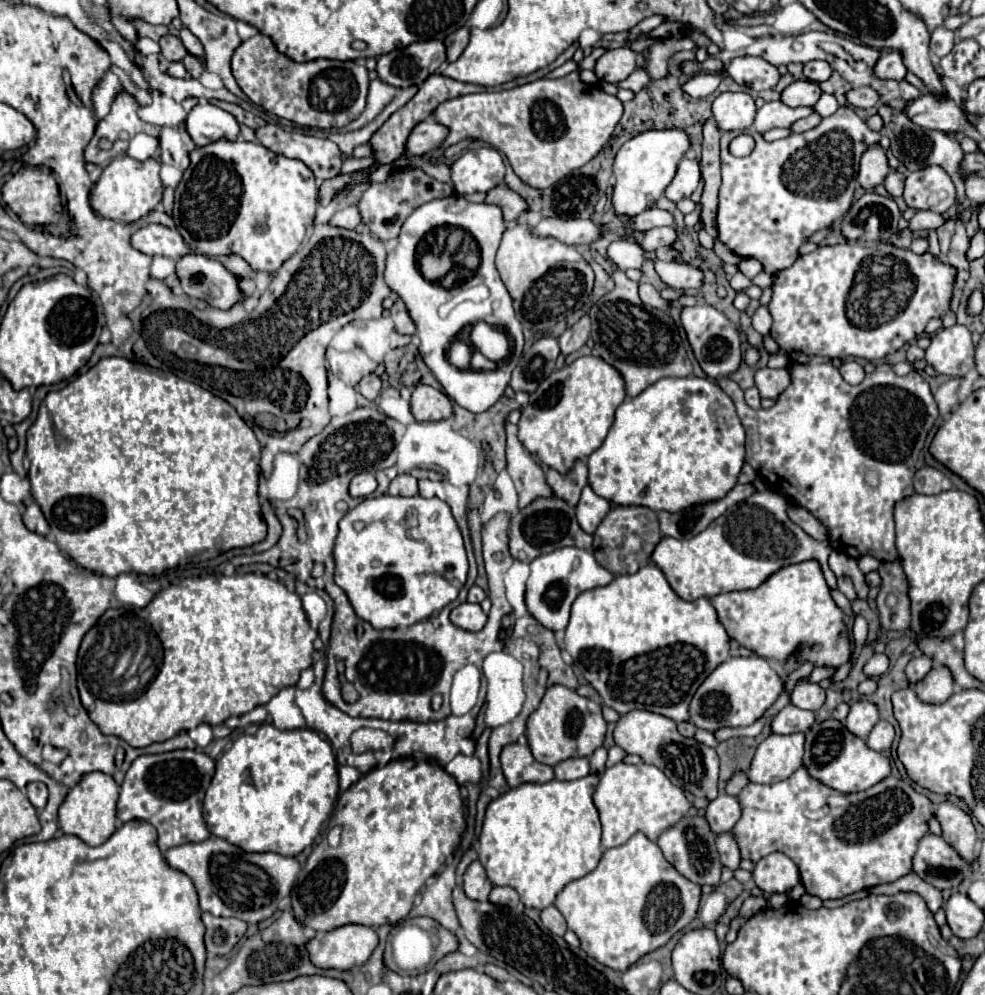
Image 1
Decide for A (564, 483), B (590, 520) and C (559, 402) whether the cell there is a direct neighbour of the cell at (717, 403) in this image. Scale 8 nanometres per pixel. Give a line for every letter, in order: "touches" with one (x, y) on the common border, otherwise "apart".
A: touches (587, 471)
B: touches (597, 494)
C: touches (608, 429)

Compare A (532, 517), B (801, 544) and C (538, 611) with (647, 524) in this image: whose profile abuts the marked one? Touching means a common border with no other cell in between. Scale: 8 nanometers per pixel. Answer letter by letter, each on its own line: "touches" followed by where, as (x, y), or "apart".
A: touches (592, 542)
B: touches (655, 548)
C: touches (602, 565)

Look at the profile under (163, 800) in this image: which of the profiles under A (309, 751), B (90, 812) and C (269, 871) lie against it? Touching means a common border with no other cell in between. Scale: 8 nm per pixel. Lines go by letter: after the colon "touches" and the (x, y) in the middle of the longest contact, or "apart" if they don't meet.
A: touches (204, 797)
B: touches (116, 802)
C: touches (186, 843)

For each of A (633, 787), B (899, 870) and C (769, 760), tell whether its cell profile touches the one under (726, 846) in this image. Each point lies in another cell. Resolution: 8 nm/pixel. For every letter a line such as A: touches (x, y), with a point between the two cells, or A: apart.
A: apart
B: touches (737, 843)
C: apart

